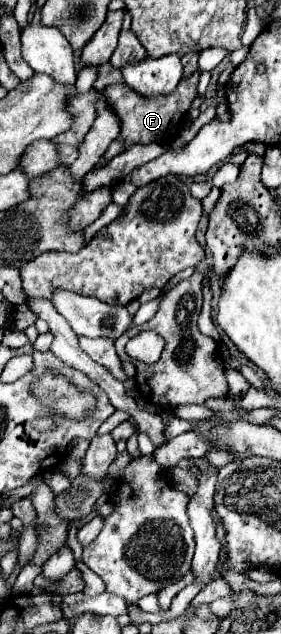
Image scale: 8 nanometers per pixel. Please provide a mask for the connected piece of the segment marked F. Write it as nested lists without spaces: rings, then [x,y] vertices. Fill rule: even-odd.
[[[196,71],[188,79],[182,79],[172,95],[160,95],[156,99],[142,99],[124,83],[108,85],[102,91],[102,97],[108,103],[108,107],[114,111],[114,115],[120,119],[120,139],[124,141],[124,147],[130,147],[130,143],[140,143],[140,145],[160,143],[160,145],[168,147],[170,143],[174,143],[174,139],[178,137],[178,131],[180,131],[180,123],[186,117],[190,103],[196,97],[198,75],[200,75],[200,71]]]

